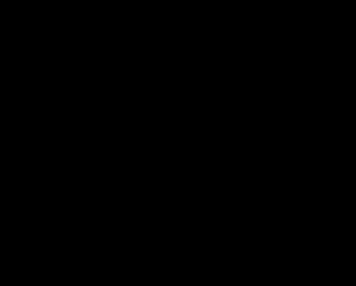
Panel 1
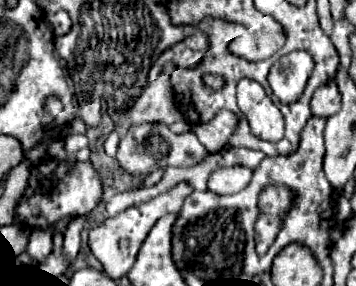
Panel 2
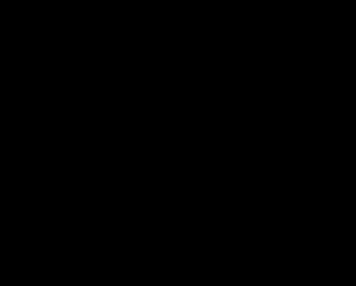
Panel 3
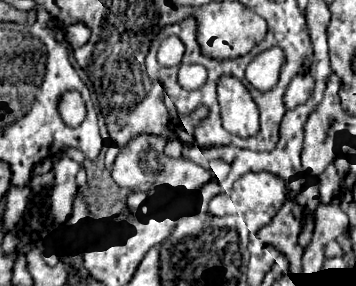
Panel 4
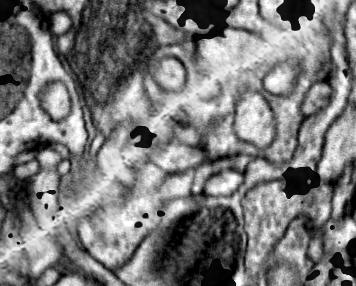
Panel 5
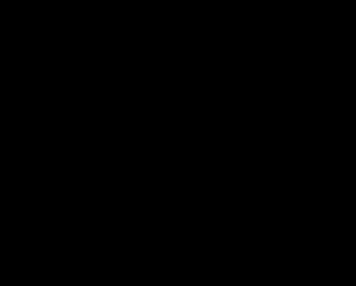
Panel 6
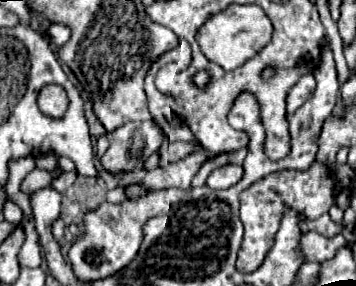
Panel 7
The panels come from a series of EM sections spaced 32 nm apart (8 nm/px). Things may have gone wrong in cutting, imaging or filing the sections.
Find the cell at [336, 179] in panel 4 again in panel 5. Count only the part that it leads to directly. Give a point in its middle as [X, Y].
[344, 191]

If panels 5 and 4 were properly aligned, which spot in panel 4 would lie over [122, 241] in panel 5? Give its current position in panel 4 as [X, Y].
[124, 259]

